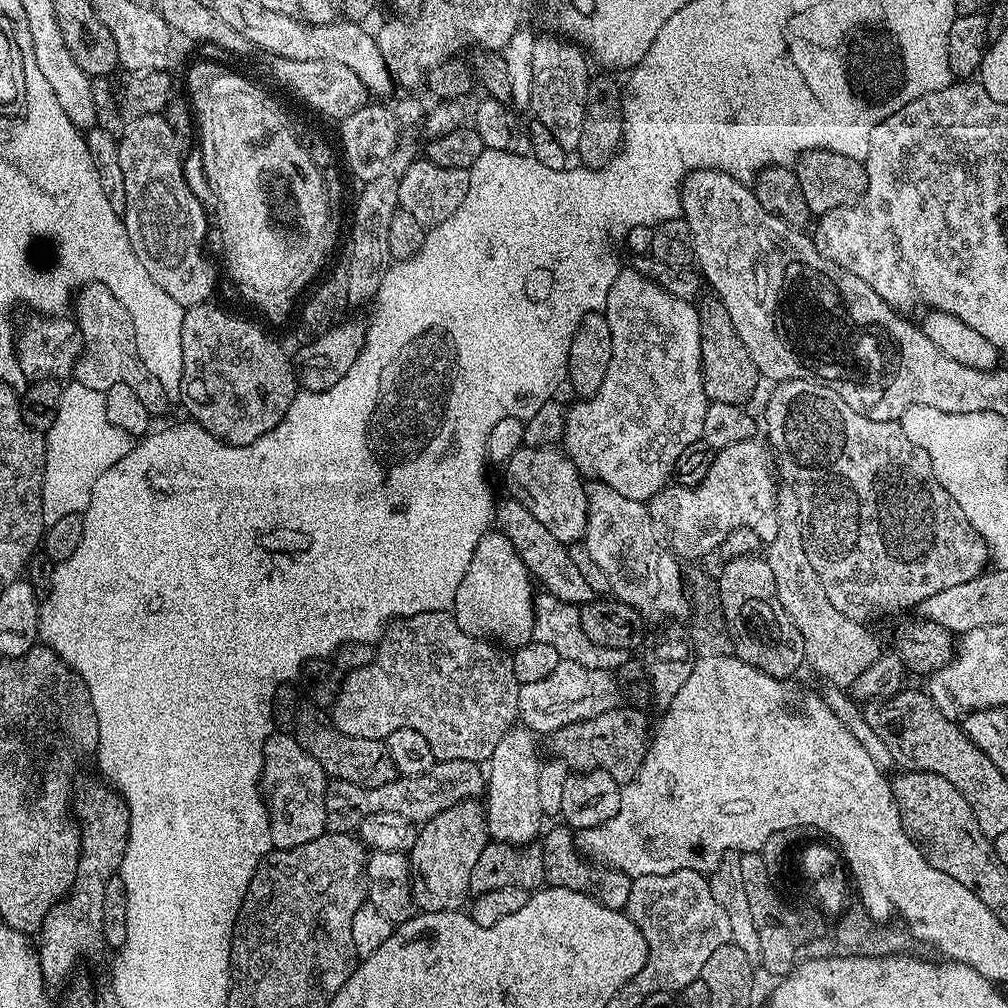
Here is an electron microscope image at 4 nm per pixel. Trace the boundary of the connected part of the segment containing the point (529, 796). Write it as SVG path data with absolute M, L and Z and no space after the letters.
M513 726L494 746L494 754L486 768L486 815L488 817L488 835L497 844L531 844L541 835L540 820L545 819L542 806L538 806L538 774L541 761L536 760L537 737L529 728Z

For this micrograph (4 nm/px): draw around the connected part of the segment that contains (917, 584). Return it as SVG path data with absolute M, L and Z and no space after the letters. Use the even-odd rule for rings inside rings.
M782 380L775 385L776 388L768 396L768 405L764 408L764 420L762 416L762 428L768 431L766 437L775 459L778 461L778 476L798 498L798 510L802 522L802 538L806 558L810 558L810 566L814 566L818 578L822 578L822 586L826 586L826 594L837 610L842 610L846 618L869 622L875 616L888 616L891 612L904 612L907 608L915 609L930 594L938 594L938 590L946 590L949 586L959 586L961 582L970 582L978 578L990 564L988 544L970 526L966 514L958 510L958 502L946 494L946 490L936 481L936 475L932 469L932 462L928 459L926 450L914 446L910 438L902 430L902 426L895 420L890 422L874 422L858 410L846 406L842 398L830 386L820 384L817 380Z

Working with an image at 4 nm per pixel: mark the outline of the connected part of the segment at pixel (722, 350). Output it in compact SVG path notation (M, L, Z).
M708 294L699 301L698 311L704 359L704 393L711 402L747 405L756 388L758 373L746 346L742 346L742 338L738 338L738 330L734 330L734 322L730 322L726 306L715 295Z

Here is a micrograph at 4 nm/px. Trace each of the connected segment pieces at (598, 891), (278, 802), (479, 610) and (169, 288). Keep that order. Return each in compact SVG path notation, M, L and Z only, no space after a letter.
M568 826L559 827L552 828L549 832L547 829L539 841L545 881L554 888L578 890L578 894L586 894L594 898L594 902L610 910L627 909L633 877L627 876L625 872L619 872L616 868L605 868L603 864L589 860L577 850L573 829Z
M273 731L264 744L264 765L260 775L260 791L268 806L273 849L297 848L324 835L329 779L320 763L302 750L295 735Z
M489 530L474 546L474 558L470 558L470 566L466 566L466 575L458 586L458 594L454 594L454 602L450 609L451 616L476 640L487 640L508 650L521 648L532 641L532 631L536 621L536 602L534 599L534 581L524 565L523 558L514 550L510 538L506 538L499 530Z
M145 114L136 117L123 129L124 137L119 137L118 163L122 166L122 182L126 182L126 202L122 209L122 219L130 246L138 254L138 262L146 266L150 278L174 298L184 309L196 304L206 304L213 299L212 291L216 288L216 276L210 265L204 261L204 239L208 236L210 216L204 213L198 197L192 193L188 180L184 177L184 164L180 161L182 151L174 142L170 125L160 114Z

